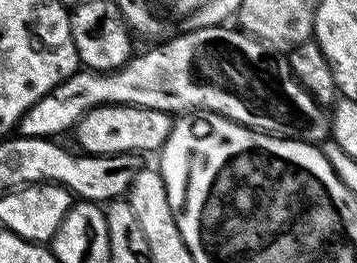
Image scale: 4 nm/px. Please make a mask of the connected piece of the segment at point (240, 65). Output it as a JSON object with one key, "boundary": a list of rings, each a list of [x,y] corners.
{"boundary":[[[226,24],[188,28],[188,33],[176,32],[160,40],[152,49],[144,53],[136,52],[127,64],[111,73],[76,71],[68,81],[63,81],[49,95],[37,99],[29,111],[20,119],[18,132],[25,137],[58,138],[58,133],[66,129],[74,130],[79,121],[91,109],[102,105],[140,105],[150,109],[160,109],[172,115],[183,115],[188,111],[216,113],[233,119],[258,133],[271,133],[275,137],[292,137],[294,141],[323,143],[333,133],[333,117],[315,96],[293,75],[291,62],[286,56],[278,57],[278,52],[269,51],[259,38],[244,33],[238,27],[229,28]]]}

